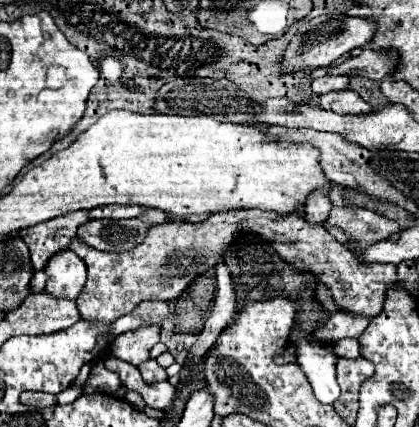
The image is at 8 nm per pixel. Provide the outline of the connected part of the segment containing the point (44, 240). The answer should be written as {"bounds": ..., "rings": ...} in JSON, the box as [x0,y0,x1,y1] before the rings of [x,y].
{"bounds":[19,211,91,271],"rings":[[[75,211],[75,213],[69,213],[69,215],[63,215],[63,217],[21,229],[19,235],[31,251],[33,269],[35,271],[45,269],[47,261],[53,255],[69,249],[73,237],[77,233],[77,227],[81,227],[89,219],[91,219],[89,213]]]}

